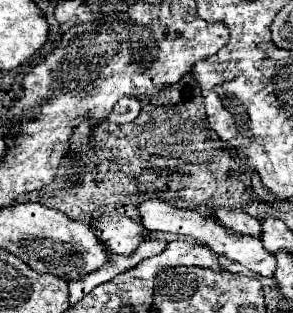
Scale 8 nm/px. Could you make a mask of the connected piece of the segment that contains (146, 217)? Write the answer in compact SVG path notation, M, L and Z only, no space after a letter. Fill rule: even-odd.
M149 199L145 203L139 205L139 215L141 215L141 225L147 231L169 231L169 233L179 233L179 235L191 235L193 239L197 239L199 243L211 247L215 253L223 253L233 261L239 261L241 265L245 265L247 269L251 269L253 273L271 277L273 275L273 267L275 267L275 255L267 253L261 245L261 239L255 237L239 237L237 233L225 231L215 219L205 219L203 215L189 211L189 209L179 209L179 207L171 207L167 203L163 203L161 199Z

